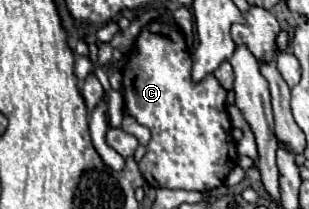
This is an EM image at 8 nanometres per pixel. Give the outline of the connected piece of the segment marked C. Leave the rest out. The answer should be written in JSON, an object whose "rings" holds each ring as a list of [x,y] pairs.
{"rings":[[[150,21],[142,27],[136,51],[132,53],[128,65],[124,67],[122,75],[122,87],[124,87],[124,101],[126,111],[136,117],[136,121],[150,129],[150,151],[140,161],[140,171],[150,183],[150,187],[168,187],[168,189],[196,189],[196,191],[208,191],[218,185],[222,185],[228,177],[228,173],[238,165],[238,151],[236,141],[232,139],[232,125],[226,111],[226,91],[220,87],[214,75],[208,75],[204,83],[194,85],[190,81],[190,69],[192,59],[190,51],[184,45],[184,35],[180,29],[174,29],[170,25],[162,25],[158,21]]]}

